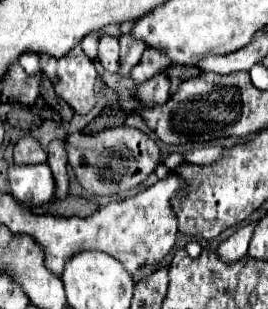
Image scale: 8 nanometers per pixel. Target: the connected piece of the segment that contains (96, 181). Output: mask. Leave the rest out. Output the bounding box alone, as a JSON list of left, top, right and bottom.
[66,127,160,195]

